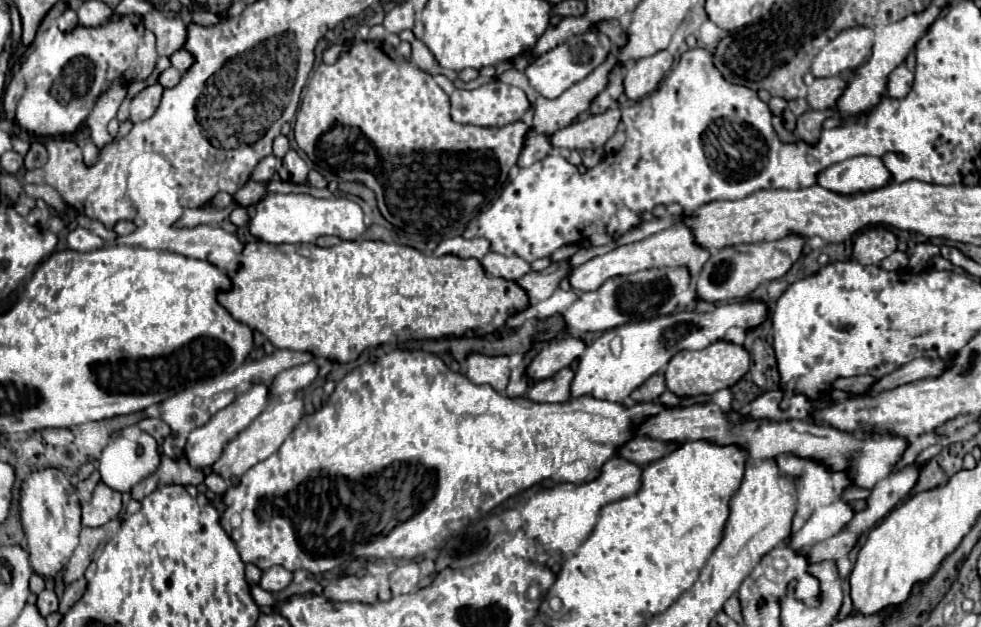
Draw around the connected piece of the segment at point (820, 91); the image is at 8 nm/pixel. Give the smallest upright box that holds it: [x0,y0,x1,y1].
[806,77,846,111]

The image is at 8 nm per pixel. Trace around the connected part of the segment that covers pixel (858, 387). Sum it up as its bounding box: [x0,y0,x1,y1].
[832,375,874,393]

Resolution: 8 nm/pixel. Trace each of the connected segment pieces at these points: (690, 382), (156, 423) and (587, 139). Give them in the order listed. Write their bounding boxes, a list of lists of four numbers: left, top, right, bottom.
[[664,341,750,397],[138,418,164,444],[550,109,620,151]]

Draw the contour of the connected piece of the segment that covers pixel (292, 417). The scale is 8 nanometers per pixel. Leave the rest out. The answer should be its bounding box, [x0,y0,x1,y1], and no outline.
[210,399,304,479]

